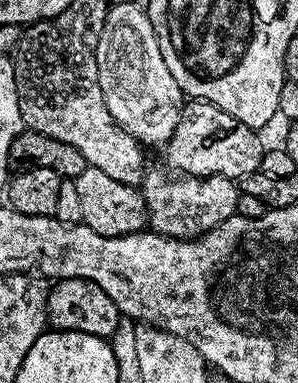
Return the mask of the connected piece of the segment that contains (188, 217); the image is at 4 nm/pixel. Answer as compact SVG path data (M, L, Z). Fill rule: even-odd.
M148 172L141 182L141 192L145 203L147 204L147 225L160 237L182 237L184 239L194 239L208 233L213 227L217 227L225 219L236 216L235 208L237 207L237 199L239 198L238 184L229 177L188 177L186 175L171 175L175 177L166 177L163 173Z

